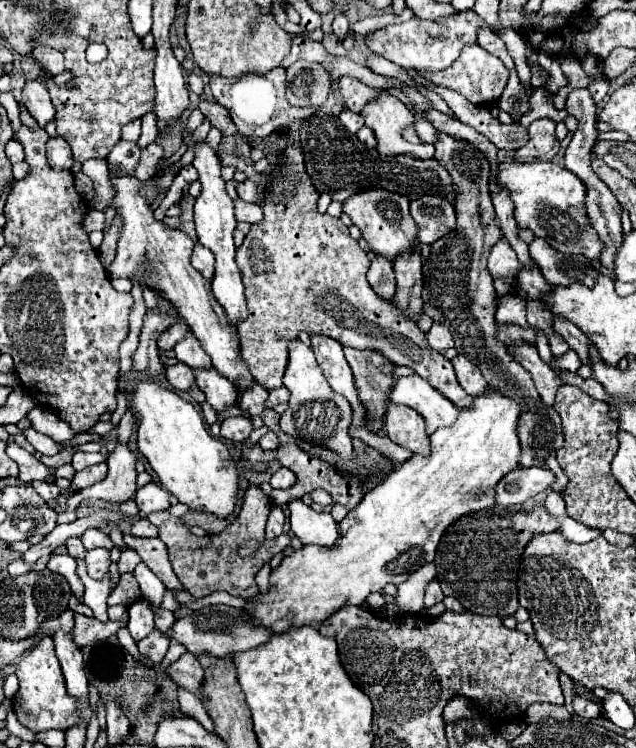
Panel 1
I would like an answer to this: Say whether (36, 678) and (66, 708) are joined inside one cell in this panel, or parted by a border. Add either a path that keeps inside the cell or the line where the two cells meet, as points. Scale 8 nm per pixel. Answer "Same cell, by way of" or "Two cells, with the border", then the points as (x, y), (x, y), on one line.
Same cell, by way of (38, 680), (45, 702)

